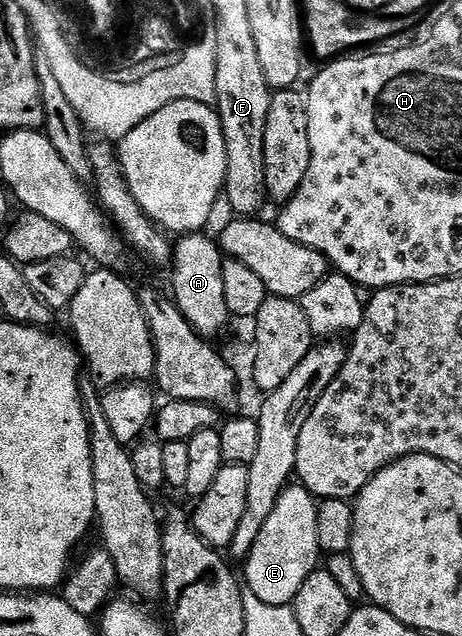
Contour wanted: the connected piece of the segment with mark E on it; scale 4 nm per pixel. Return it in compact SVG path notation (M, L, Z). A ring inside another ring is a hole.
M288 486L282 491L276 510L268 514L268 522L264 522L260 538L256 538L244 561L244 584L249 595L260 598L260 602L268 602L268 606L293 605L300 586L304 586L306 579L319 567L320 549L316 542L318 505L319 501L307 488Z

